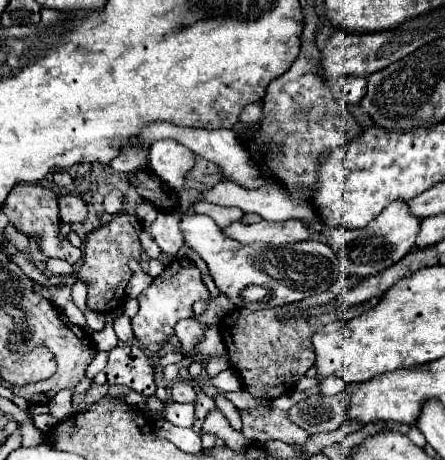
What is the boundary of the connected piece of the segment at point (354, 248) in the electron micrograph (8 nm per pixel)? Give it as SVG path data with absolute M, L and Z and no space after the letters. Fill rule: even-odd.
M397 201L391 203L389 207L383 209L383 213L373 219L367 227L363 229L327 229L323 235L327 237L327 245L337 253L337 257L343 263L343 269L347 273L357 273L361 277L369 277L373 273L379 273L387 269L389 265L397 263L401 257L405 257L405 249L411 249L415 245L415 235L419 231L419 221L409 213L407 203Z

